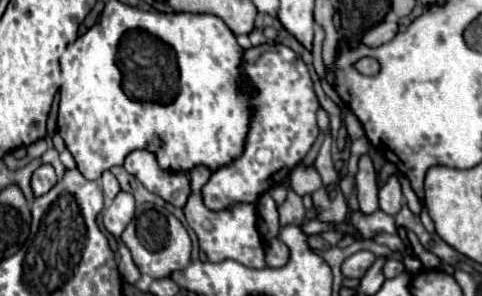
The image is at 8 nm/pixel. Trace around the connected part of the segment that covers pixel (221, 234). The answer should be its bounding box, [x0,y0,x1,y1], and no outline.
[183,167,265,269]

